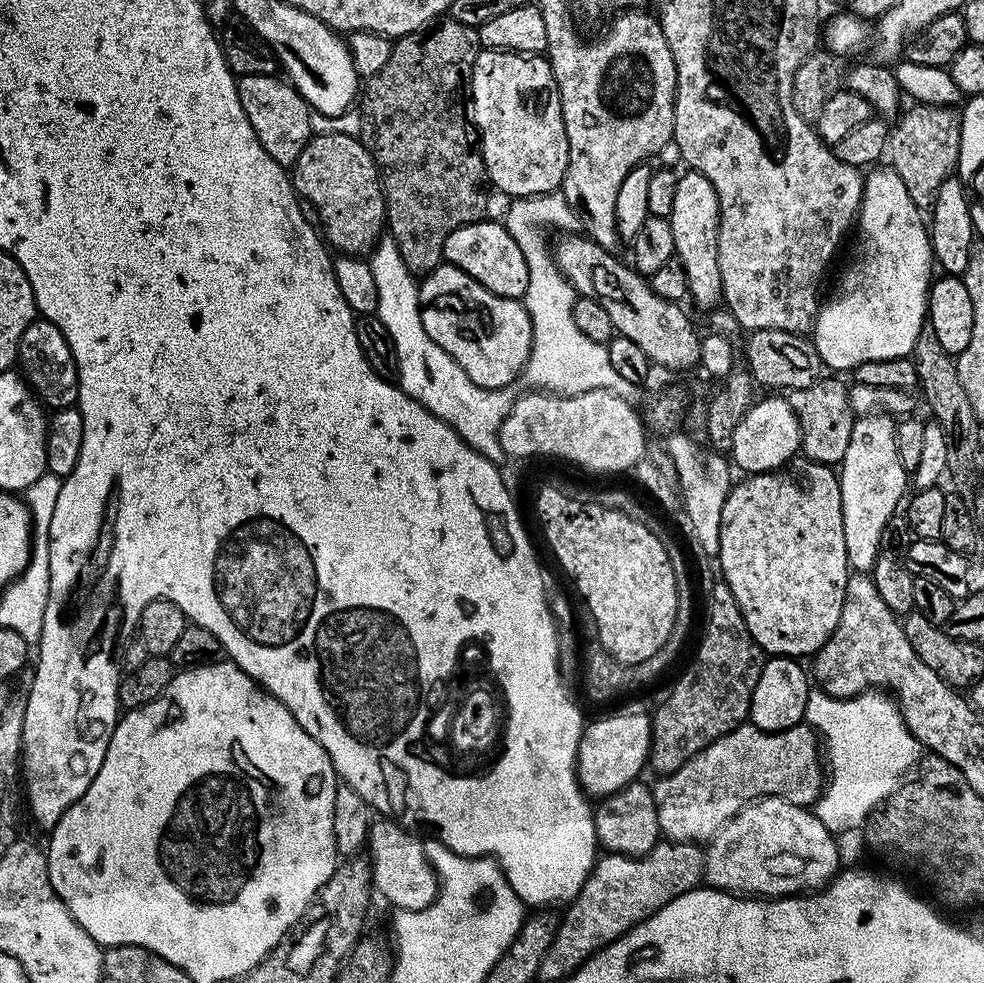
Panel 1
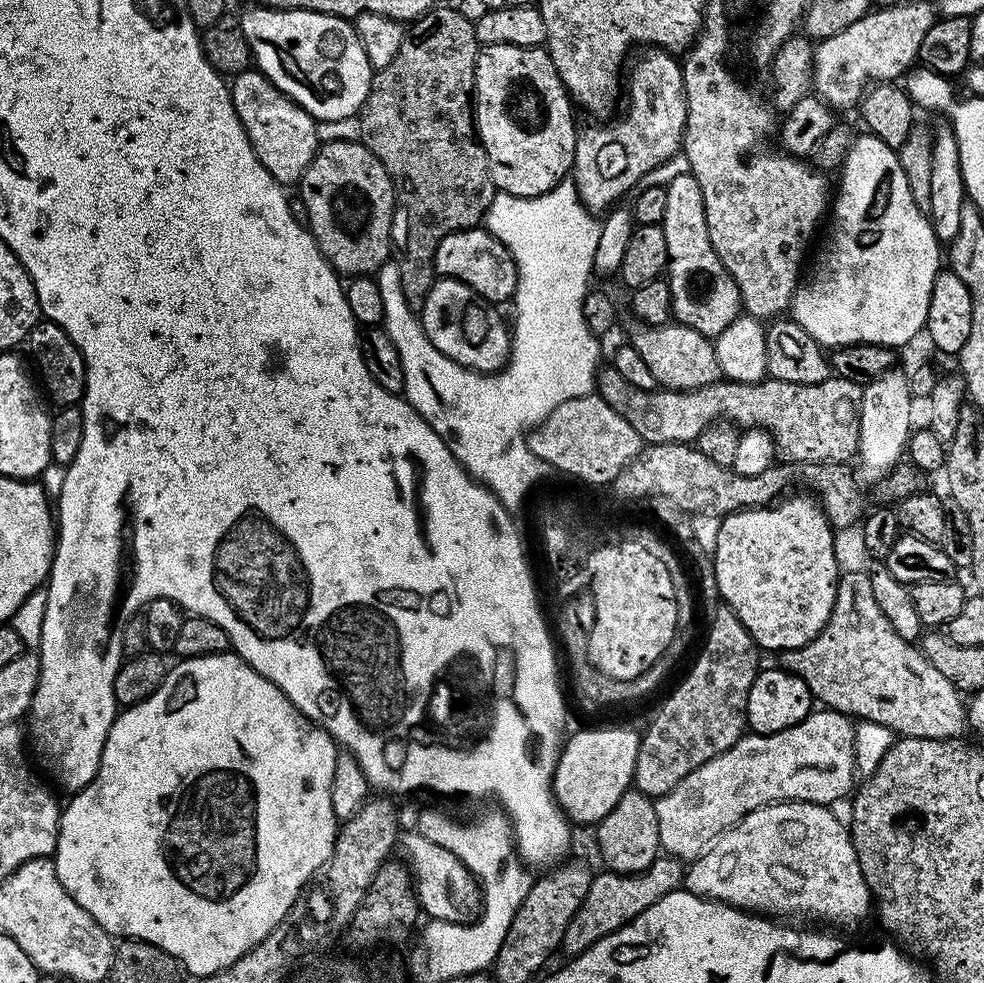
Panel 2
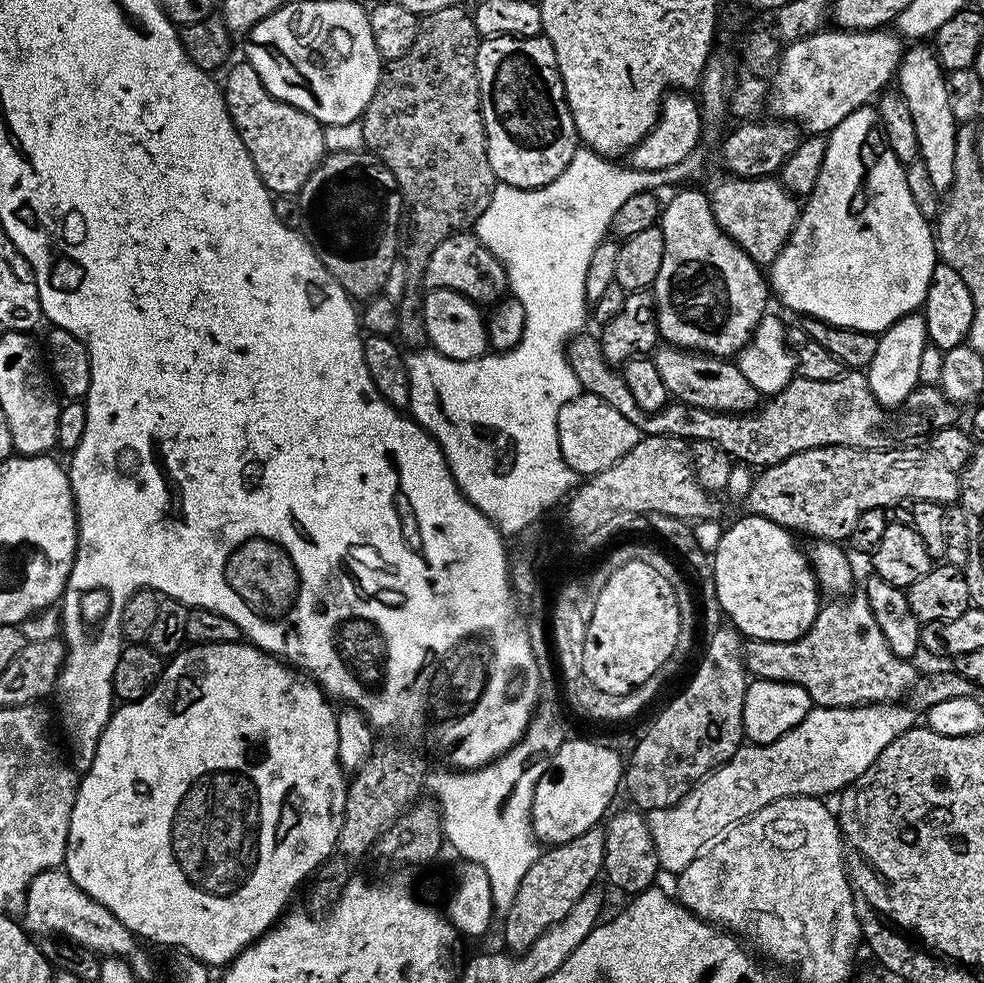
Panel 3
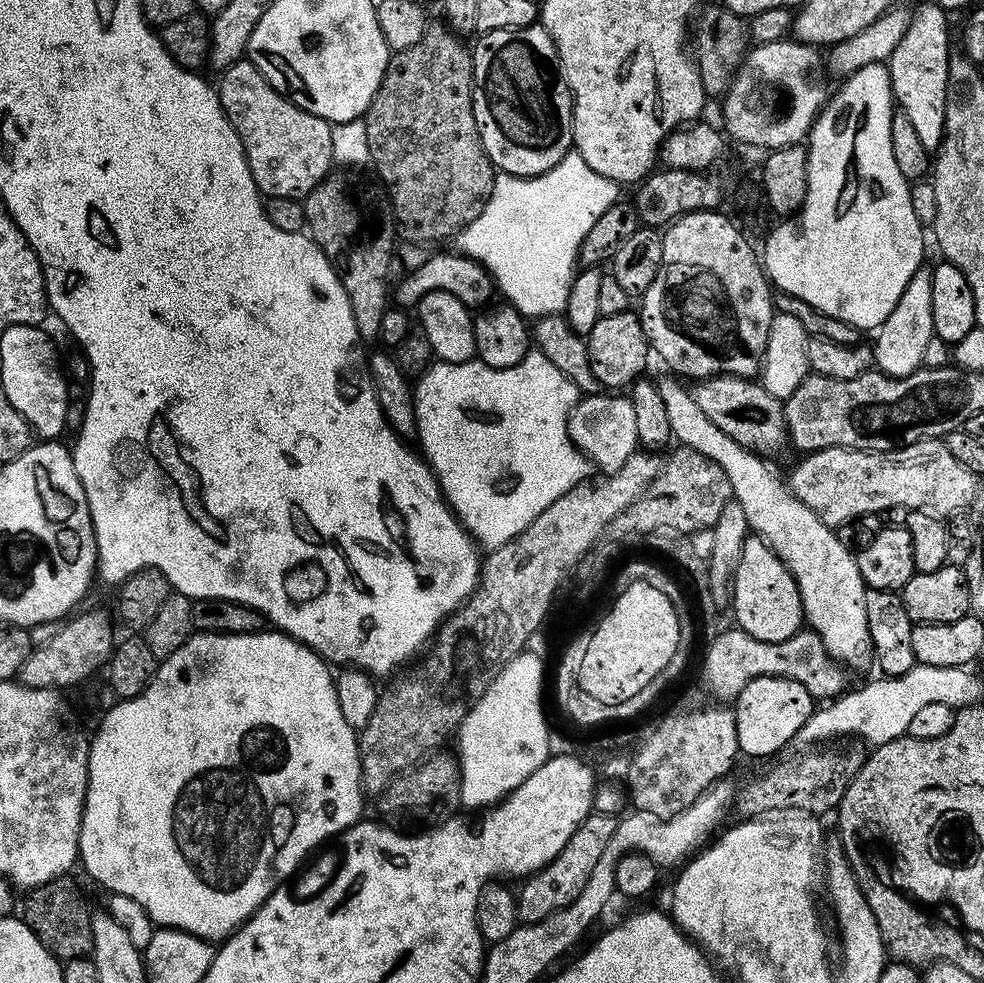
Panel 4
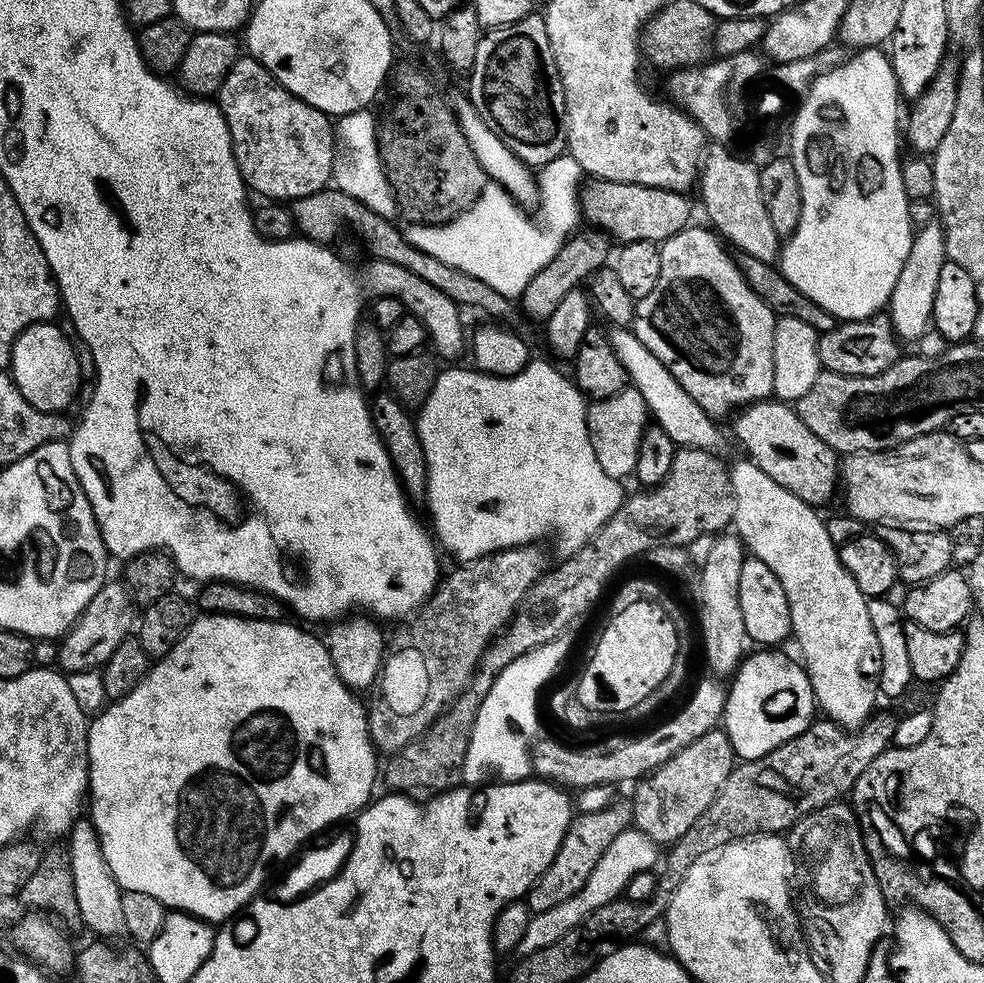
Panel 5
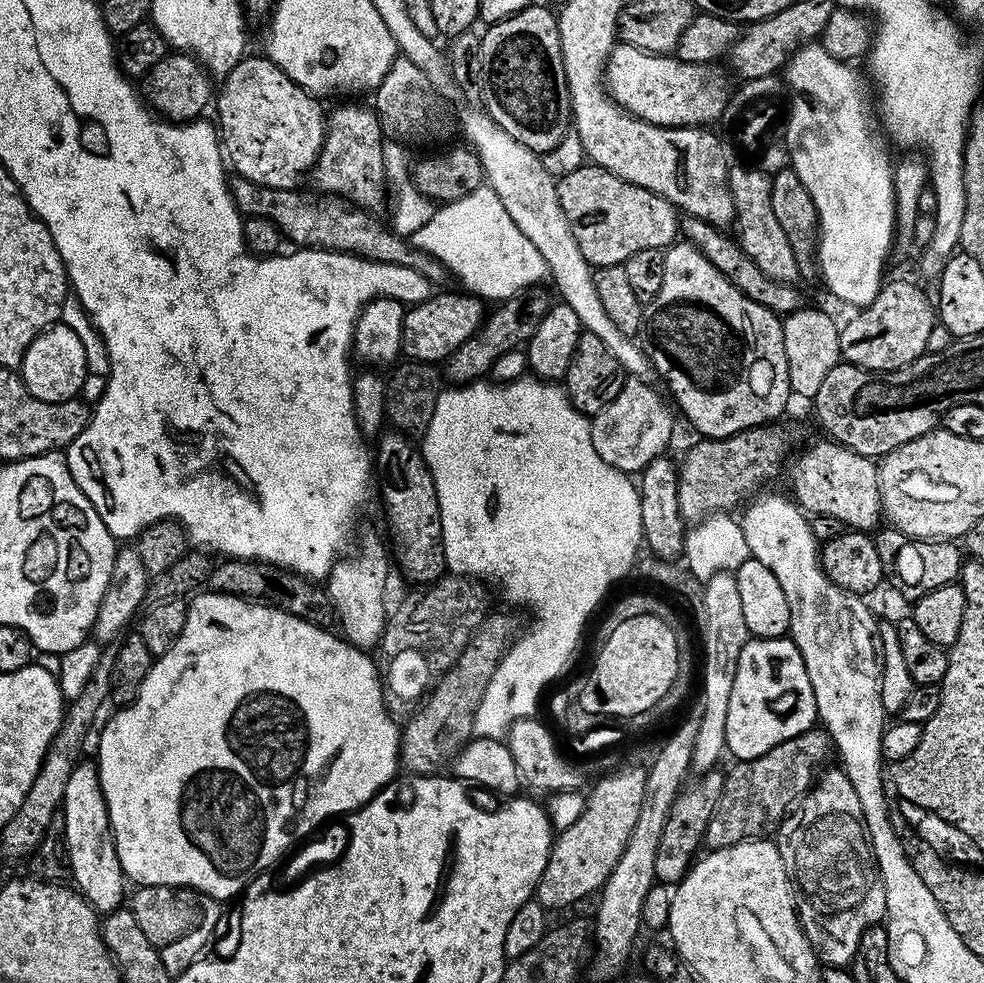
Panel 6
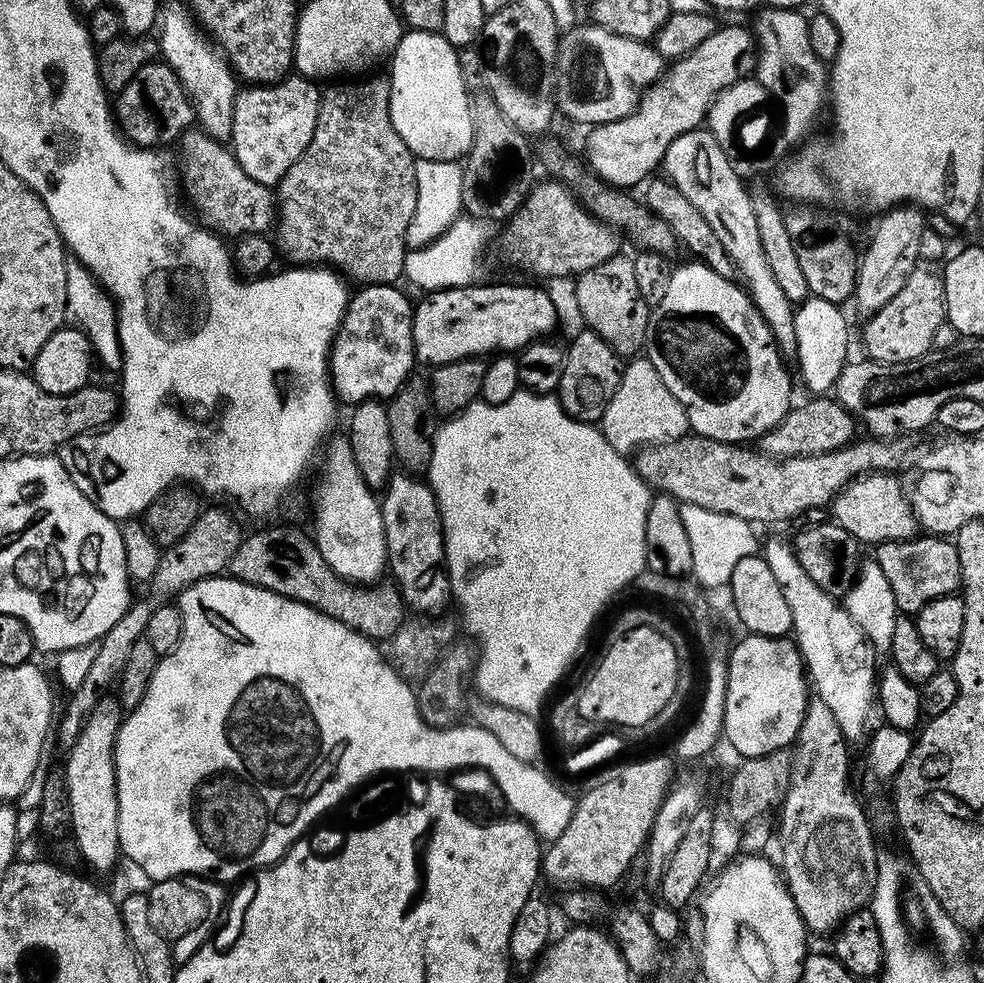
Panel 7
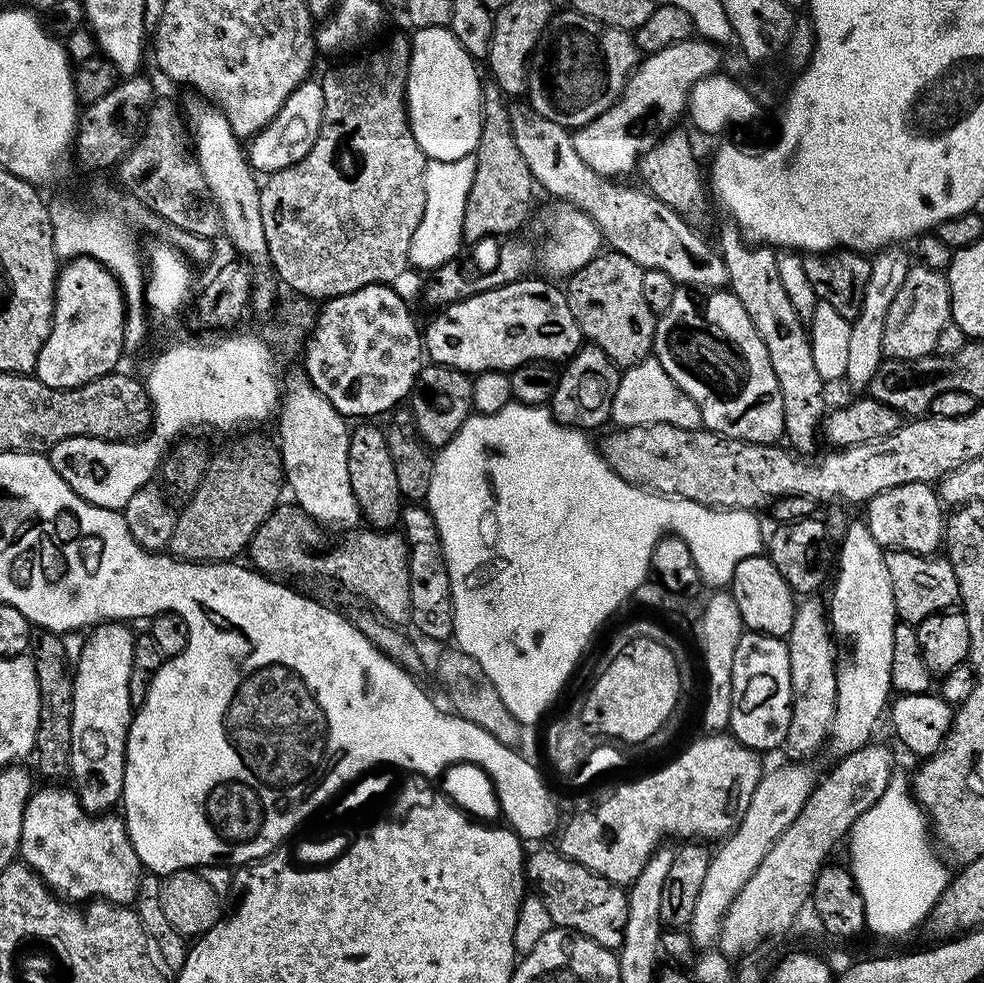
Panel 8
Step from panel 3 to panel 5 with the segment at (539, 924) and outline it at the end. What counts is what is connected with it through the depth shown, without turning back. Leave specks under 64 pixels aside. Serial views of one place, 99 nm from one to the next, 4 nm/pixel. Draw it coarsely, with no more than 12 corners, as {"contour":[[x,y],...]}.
{"contour":[[614,802],[573,819],[528,891],[532,913],[586,886],[606,846],[633,823]]}

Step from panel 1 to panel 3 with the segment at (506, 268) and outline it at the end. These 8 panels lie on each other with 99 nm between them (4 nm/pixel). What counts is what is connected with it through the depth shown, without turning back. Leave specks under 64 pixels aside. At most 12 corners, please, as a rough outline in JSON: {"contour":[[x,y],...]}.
{"contour":[[471,231],[426,262],[423,287],[491,306],[509,291],[502,262]]}

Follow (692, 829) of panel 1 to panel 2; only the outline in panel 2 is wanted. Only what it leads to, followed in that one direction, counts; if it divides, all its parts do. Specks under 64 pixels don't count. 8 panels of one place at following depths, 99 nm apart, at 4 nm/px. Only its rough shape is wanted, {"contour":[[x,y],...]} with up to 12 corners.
{"contour":[[813,710],[745,734],[655,797],[661,849],[691,862],[781,800],[835,805],[856,729]]}

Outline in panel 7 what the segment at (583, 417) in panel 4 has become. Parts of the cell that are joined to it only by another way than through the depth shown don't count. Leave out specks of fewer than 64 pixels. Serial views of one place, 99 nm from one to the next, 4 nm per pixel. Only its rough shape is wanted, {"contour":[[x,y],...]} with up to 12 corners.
{"contour":[[647,358],[625,363],[598,427],[622,454],[679,440],[682,402]]}

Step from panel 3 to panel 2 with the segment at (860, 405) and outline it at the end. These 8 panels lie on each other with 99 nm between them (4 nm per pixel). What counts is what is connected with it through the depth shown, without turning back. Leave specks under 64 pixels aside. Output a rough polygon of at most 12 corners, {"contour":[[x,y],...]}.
{"contour":[[598,372],[598,395],[649,444],[717,422],[763,430],[785,465],[860,450],[861,385],[720,379],[694,390]]}

